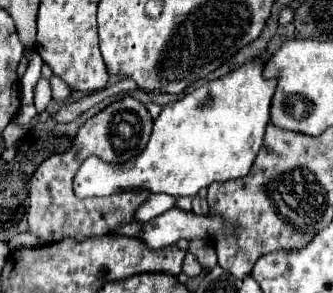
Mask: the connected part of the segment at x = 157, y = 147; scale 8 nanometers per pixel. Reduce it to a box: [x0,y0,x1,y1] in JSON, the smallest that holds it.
[76,59,274,197]

